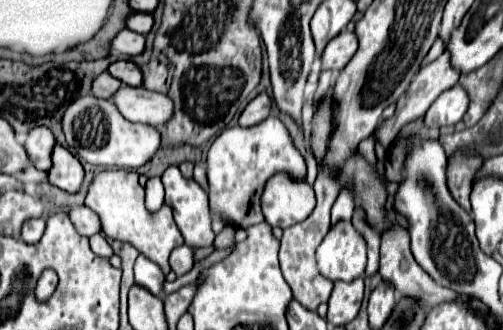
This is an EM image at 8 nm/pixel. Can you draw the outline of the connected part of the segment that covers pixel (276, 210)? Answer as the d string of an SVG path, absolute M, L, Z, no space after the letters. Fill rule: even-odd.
M284 174L272 176L262 194L262 212L266 222L270 226L280 226L282 230L308 218L314 204L316 200L312 186Z

